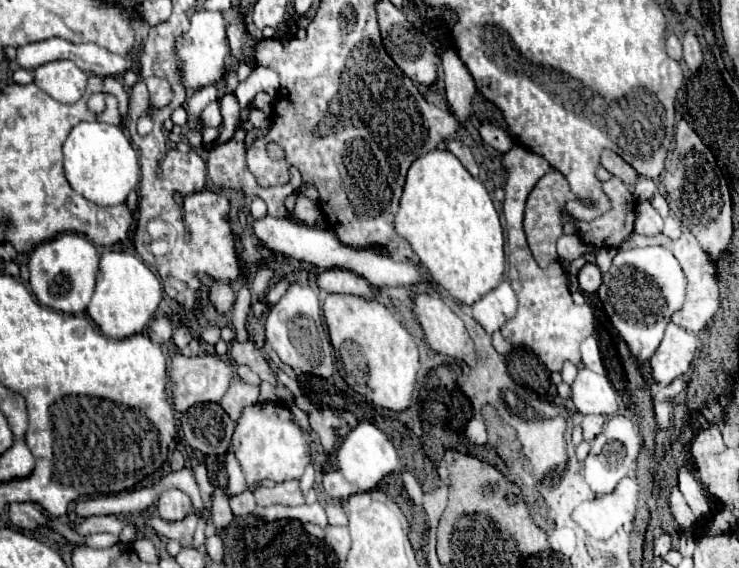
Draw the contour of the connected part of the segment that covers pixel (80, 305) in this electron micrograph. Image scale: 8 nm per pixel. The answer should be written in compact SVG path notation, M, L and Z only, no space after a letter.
M75 233L57 235L55 239L37 245L35 251L31 253L29 259L31 289L35 297L51 309L73 313L73 315L83 313L95 291L97 265L99 265L99 253L89 239Z

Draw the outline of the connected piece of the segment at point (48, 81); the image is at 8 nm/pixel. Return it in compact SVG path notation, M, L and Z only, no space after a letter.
M51 61L35 69L35 83L61 103L75 103L85 93L87 75L71 61Z

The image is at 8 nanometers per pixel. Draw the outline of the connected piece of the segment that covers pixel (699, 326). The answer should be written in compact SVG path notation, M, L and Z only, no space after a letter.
M685 231L677 241L671 241L669 237L665 237L663 233L655 235L655 237L645 237L645 235L639 235L639 233L631 233L625 241L623 241L623 249L629 249L629 247L645 247L645 245L663 245L667 249L673 251L673 255L679 257L679 263L683 265L683 271L687 275L687 281L689 281L689 287L687 287L687 299L685 299L685 305L681 311L677 311L671 321L687 331L693 331L693 333L699 333L703 329L707 329L713 319L715 319L715 313L719 311L719 305L721 305L721 293L719 293L719 277L717 277L717 267L715 263L711 263L711 257L707 257L703 253L703 249L699 247L697 241L693 241L695 235L691 235L691 231Z

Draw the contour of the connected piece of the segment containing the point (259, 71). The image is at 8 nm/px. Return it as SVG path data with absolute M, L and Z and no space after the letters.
M255 67L253 73L239 85L239 103L247 107L259 91L277 91L279 89L279 75L267 67Z

